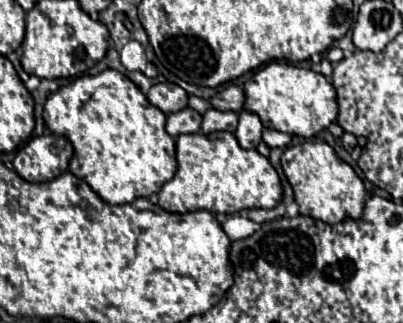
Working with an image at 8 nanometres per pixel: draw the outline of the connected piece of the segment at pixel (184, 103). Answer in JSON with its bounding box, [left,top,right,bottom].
[148,83,188,115]

